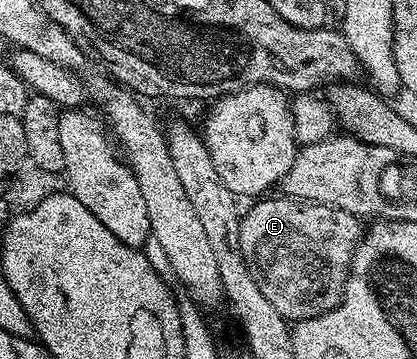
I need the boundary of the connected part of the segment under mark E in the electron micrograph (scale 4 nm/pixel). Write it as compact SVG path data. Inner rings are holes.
M269 198L258 199L256 202L250 203L253 205L249 209L244 209L241 225L239 226L241 253L245 256L246 260L251 262L251 271L255 282L259 286L259 290L263 290L263 295L267 297L267 302L271 302L271 306L275 306L275 310L279 310L279 314L290 322L306 320L312 316L330 312L330 310L340 304L342 296L345 295L345 283L349 277L349 267L351 266L353 251L357 249L357 244L361 241L363 235L362 221L358 217L352 216L347 210L336 208L335 206L327 206L326 204L315 204L312 200L295 200L292 198L280 198L281 200L265 199Z

